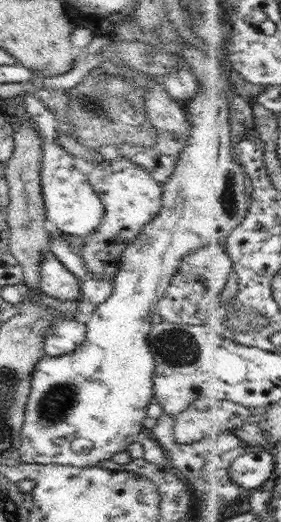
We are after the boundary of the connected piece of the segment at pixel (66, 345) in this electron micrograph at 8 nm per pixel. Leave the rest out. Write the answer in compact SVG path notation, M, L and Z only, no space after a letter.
M74 319L56 321L45 333L44 353L56 357L69 354L86 339L87 325Z

